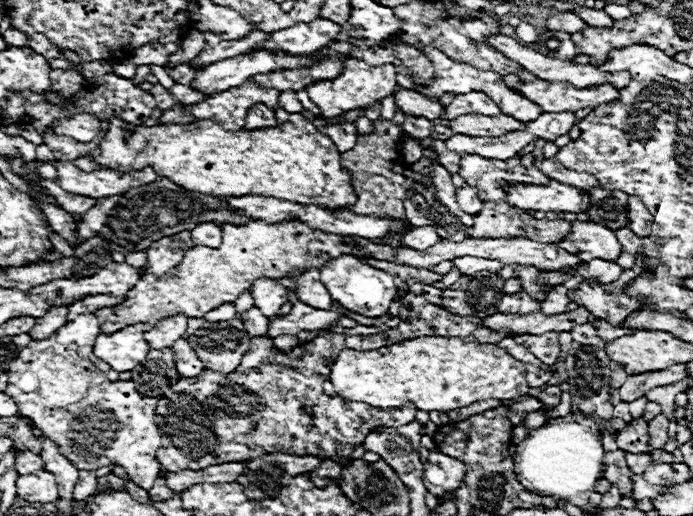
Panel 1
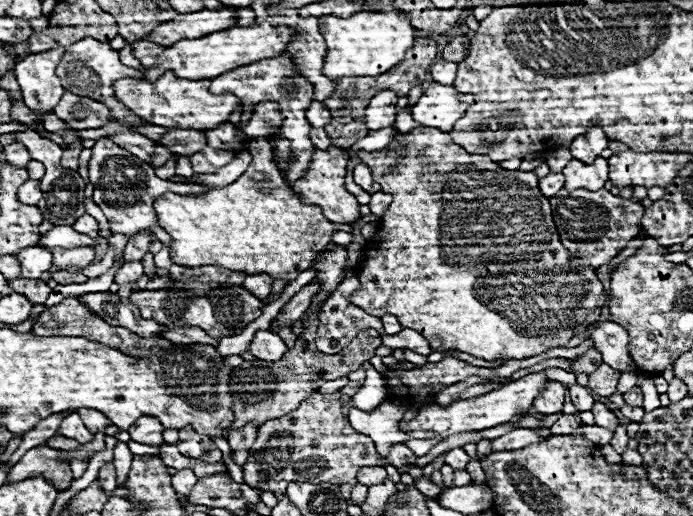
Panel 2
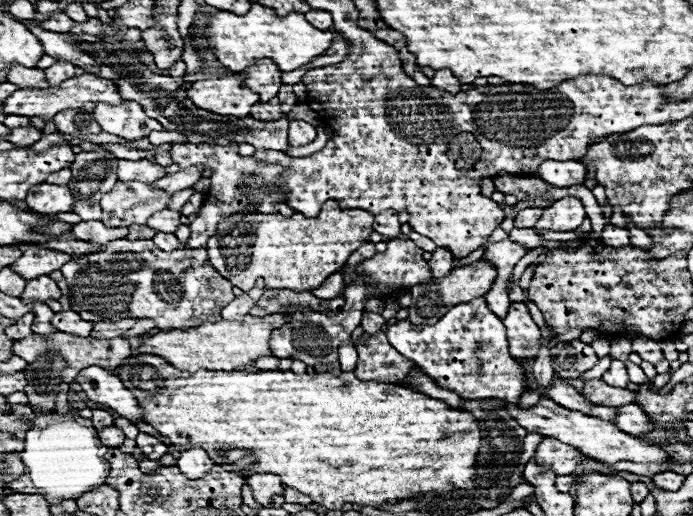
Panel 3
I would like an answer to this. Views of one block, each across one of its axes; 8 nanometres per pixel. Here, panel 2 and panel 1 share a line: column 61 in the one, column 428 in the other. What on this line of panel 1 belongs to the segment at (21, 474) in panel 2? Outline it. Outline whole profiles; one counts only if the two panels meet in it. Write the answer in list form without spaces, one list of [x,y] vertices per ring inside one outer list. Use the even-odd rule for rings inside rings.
[[[430,450],[428,462],[423,466],[423,483],[428,492],[437,497],[442,496],[444,490],[456,490],[466,474],[464,462],[440,454],[438,450]]]

